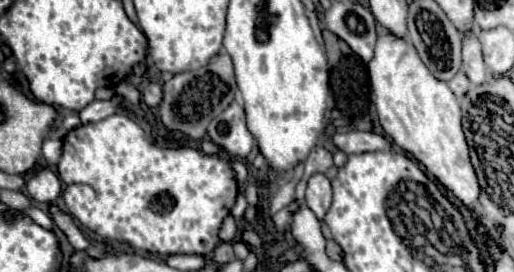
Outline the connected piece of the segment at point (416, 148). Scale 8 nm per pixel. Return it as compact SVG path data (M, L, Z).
M383 33L377 39L375 45L375 57L369 61L369 79L371 87L375 91L375 105L379 123L385 129L385 133L391 137L395 145L399 145L403 151L411 153L419 163L425 165L425 169L453 195L457 197L469 211L475 211L477 195L481 193L481 187L477 183L477 175L473 171L471 159L469 159L469 147L461 129L461 107L455 99L453 91L445 81L435 79L429 69L421 63L415 47L411 41L397 39L391 33Z

